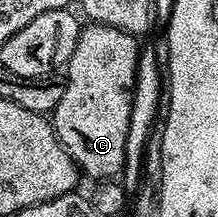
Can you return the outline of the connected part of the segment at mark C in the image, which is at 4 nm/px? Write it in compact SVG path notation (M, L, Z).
M91 23L79 32L77 49L65 68L65 86L61 101L53 112L55 136L84 176L92 181L106 181L118 176L126 161L126 134L129 133L131 100L135 91L135 71L138 68L140 44L136 36L103 23Z

